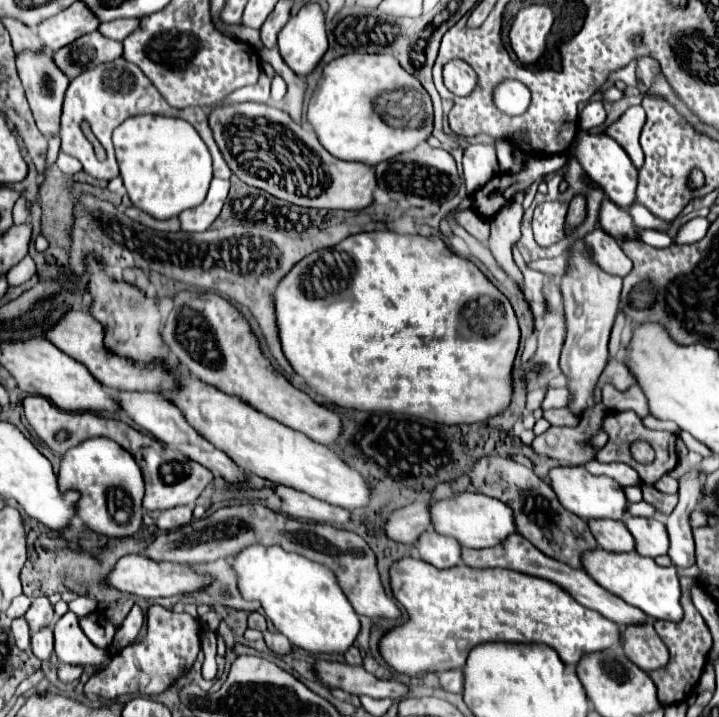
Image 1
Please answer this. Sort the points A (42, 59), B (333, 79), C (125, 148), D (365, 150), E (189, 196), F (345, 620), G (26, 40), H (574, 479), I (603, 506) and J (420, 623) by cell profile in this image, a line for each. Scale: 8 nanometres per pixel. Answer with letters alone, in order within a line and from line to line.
A
B D
C E
F
G
H I
J

